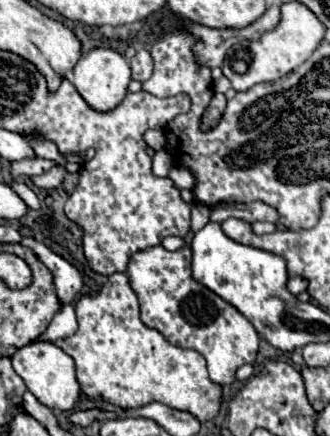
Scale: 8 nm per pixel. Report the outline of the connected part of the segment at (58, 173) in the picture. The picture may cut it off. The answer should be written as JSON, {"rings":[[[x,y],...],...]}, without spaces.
{"rings":[[[57,164],[57,166],[53,166],[49,172],[45,172],[41,176],[31,176],[31,182],[39,190],[55,190],[55,188],[59,188],[63,184],[65,176],[67,176],[67,170]]]}

